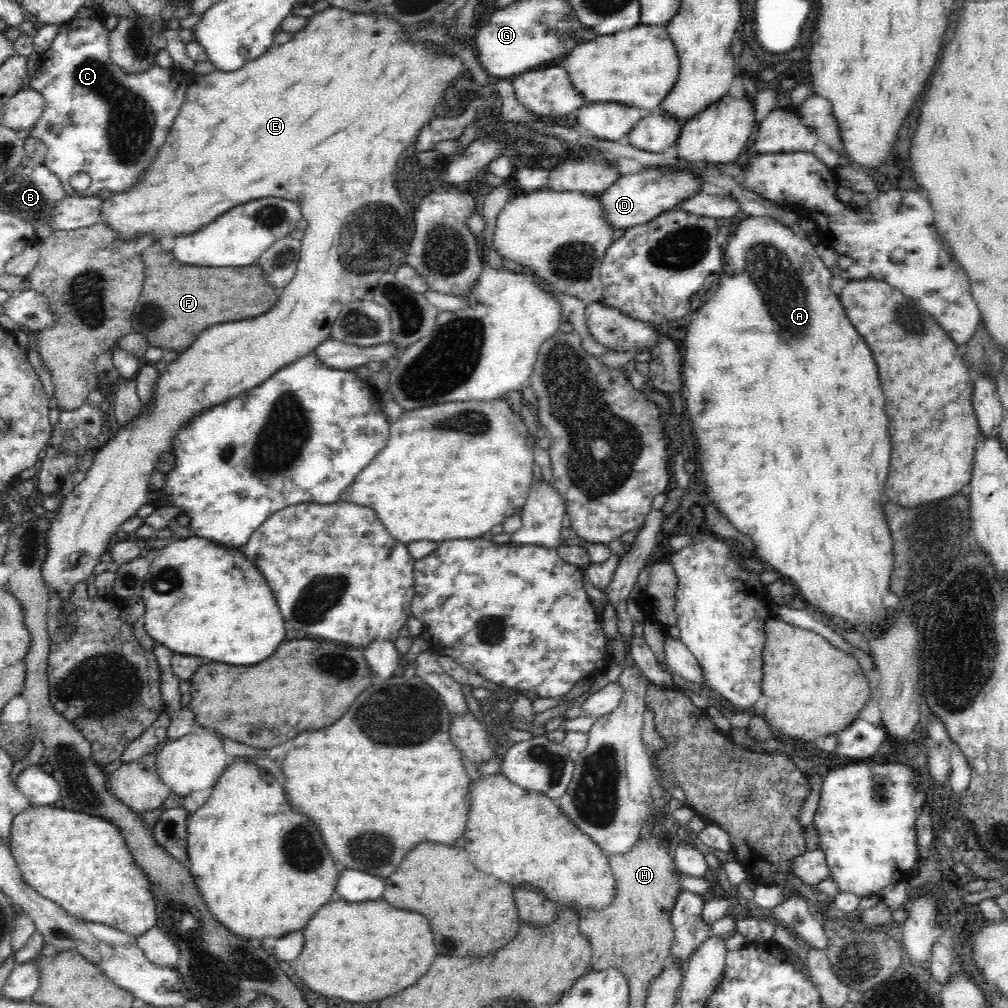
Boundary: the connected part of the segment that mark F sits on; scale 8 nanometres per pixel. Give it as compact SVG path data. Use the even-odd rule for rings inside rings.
M159 241L146 247L141 252L141 258L146 278L132 312L132 329L146 337L148 346L172 349L180 354L190 348L208 326L257 318L279 300L279 292L262 278L263 272L257 264L246 268L186 266L172 256L170 246L162 249ZM254 300L258 304L254 304Z

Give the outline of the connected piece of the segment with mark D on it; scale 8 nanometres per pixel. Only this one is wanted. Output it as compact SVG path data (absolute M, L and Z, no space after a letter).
M645 167L638 172L621 175L610 188L600 196L602 215L606 223L614 228L630 228L639 224L646 224L653 218L678 207L682 200L698 194L702 188L700 175L692 171L676 171L672 167Z

